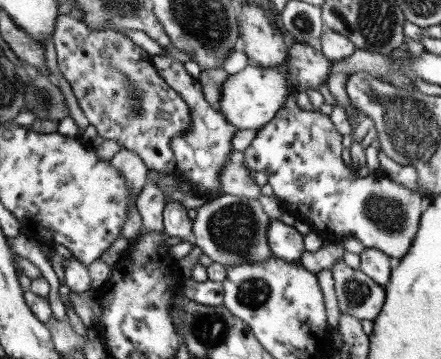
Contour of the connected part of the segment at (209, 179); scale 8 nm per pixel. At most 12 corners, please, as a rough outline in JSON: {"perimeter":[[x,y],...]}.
{"perimeter":[[153,57],[156,69],[192,111],[172,140],[177,176],[206,197],[239,131],[214,109],[182,61]]}

